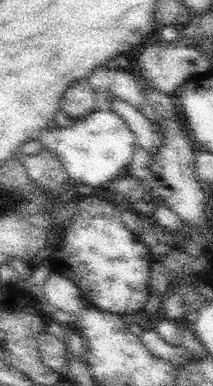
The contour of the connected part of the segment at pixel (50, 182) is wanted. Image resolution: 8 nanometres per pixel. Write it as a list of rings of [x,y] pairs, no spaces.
[[[41,148],[38,154],[23,156],[23,165],[29,173],[29,178],[41,189],[51,190],[55,186],[61,186],[63,182],[70,184],[69,174],[53,150]]]

